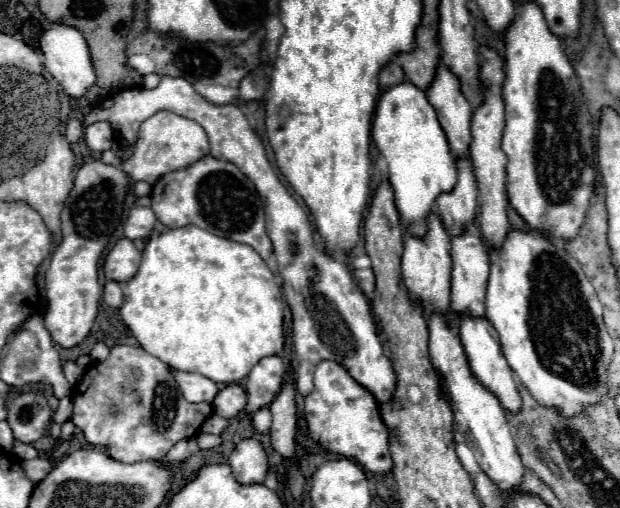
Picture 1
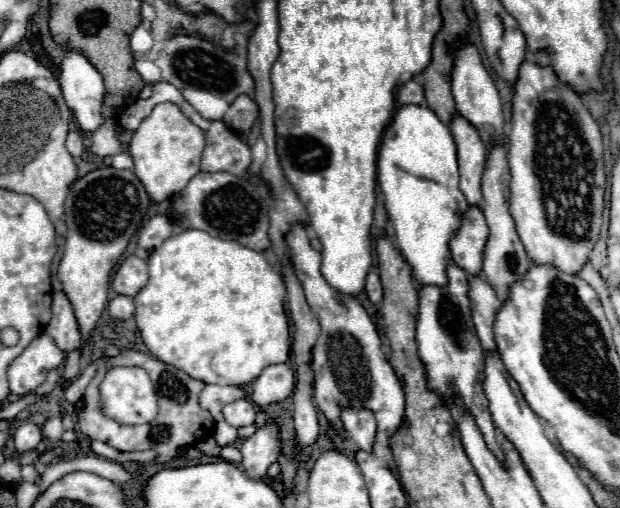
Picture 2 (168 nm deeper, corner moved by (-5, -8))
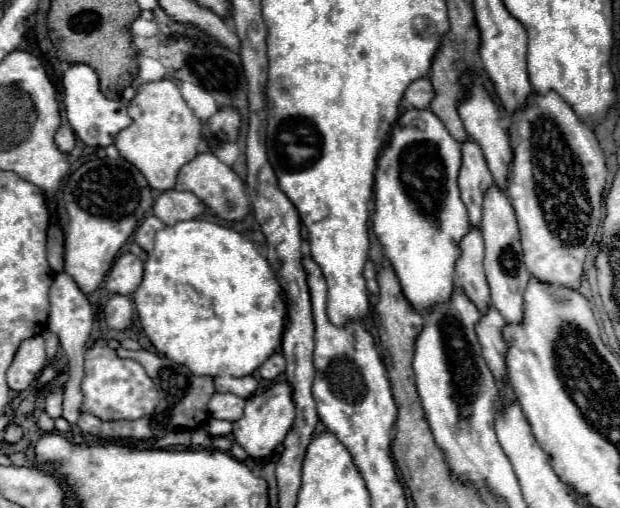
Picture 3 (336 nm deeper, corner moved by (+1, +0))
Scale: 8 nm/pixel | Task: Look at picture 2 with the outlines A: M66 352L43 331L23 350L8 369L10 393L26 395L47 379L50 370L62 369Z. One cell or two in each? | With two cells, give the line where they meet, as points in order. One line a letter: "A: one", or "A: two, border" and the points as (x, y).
A: one

